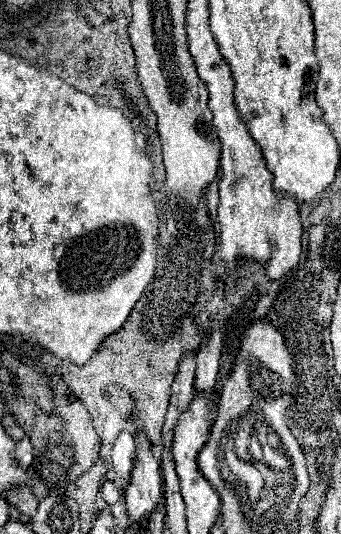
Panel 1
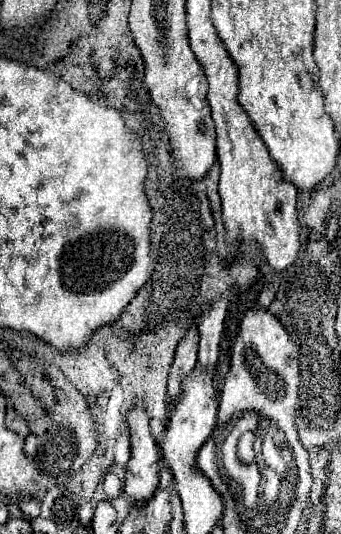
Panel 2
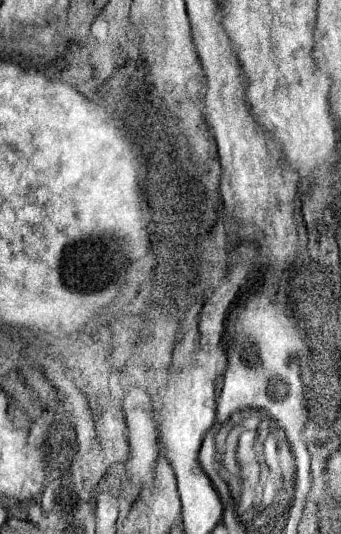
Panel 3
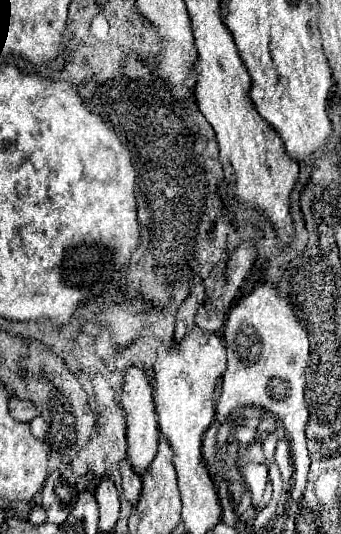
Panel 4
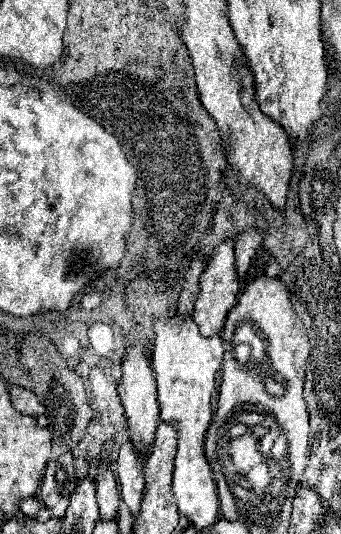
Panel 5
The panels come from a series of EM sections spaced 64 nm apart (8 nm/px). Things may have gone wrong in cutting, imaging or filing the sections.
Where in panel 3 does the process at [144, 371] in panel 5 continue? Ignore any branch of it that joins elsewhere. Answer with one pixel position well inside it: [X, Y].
[144, 444]

